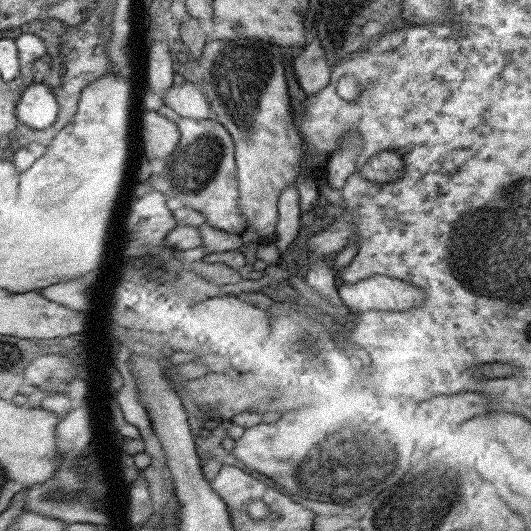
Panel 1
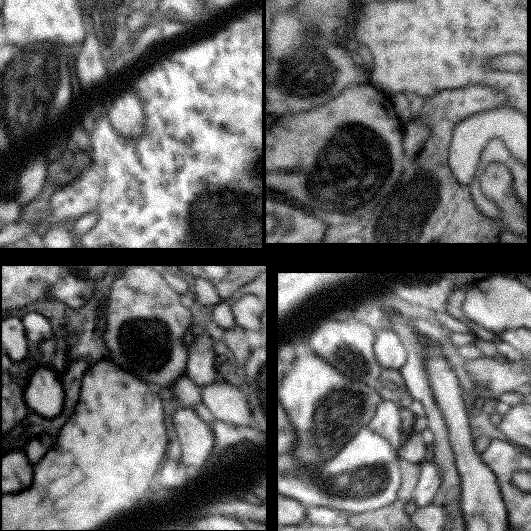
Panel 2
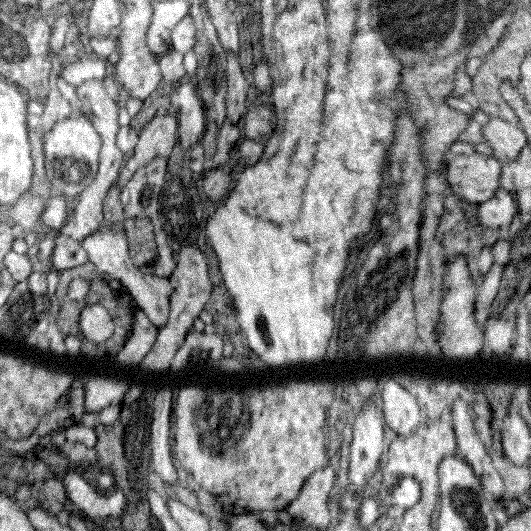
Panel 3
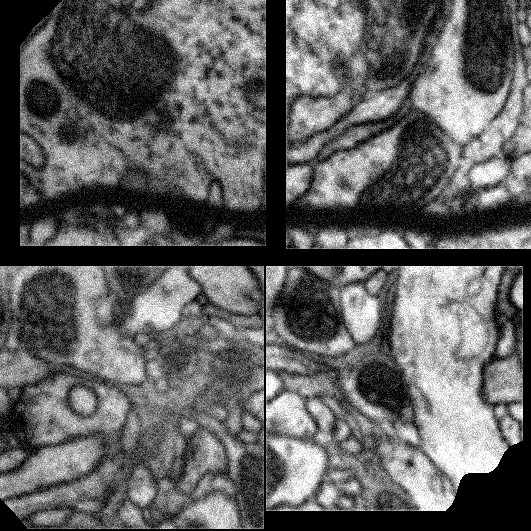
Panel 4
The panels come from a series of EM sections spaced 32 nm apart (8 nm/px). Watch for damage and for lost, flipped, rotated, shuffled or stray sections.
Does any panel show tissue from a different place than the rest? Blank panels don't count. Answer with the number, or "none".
3

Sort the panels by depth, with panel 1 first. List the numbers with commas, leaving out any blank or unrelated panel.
1, 2, 4

